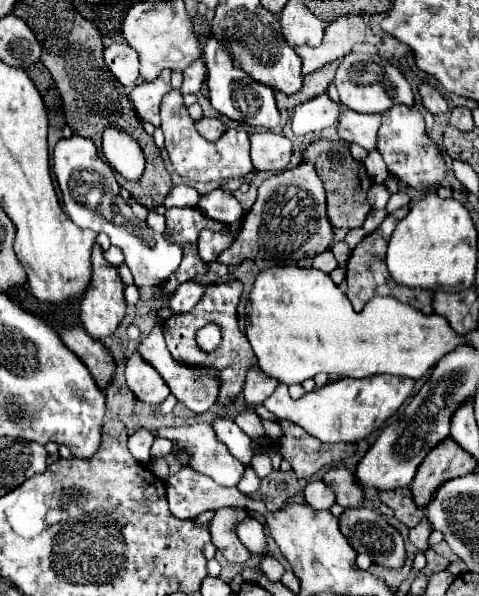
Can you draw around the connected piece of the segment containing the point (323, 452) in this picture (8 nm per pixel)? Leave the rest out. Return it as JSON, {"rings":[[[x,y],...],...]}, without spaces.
{"rings":[[[280,421],[284,427],[284,437],[278,441],[280,455],[292,465],[294,473],[298,477],[312,477],[320,469],[326,469],[342,459],[348,459],[354,455],[356,445],[324,445],[322,441],[316,441],[316,437],[310,437],[294,423]]]}

